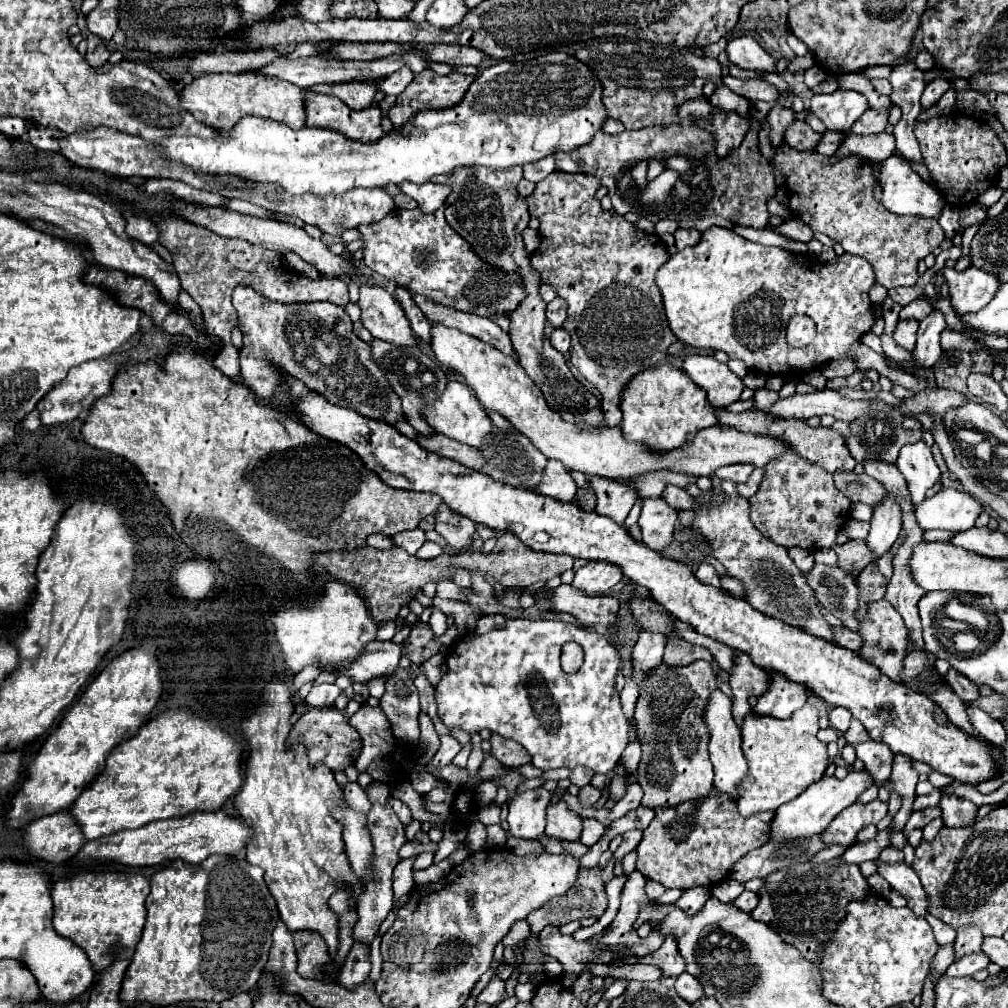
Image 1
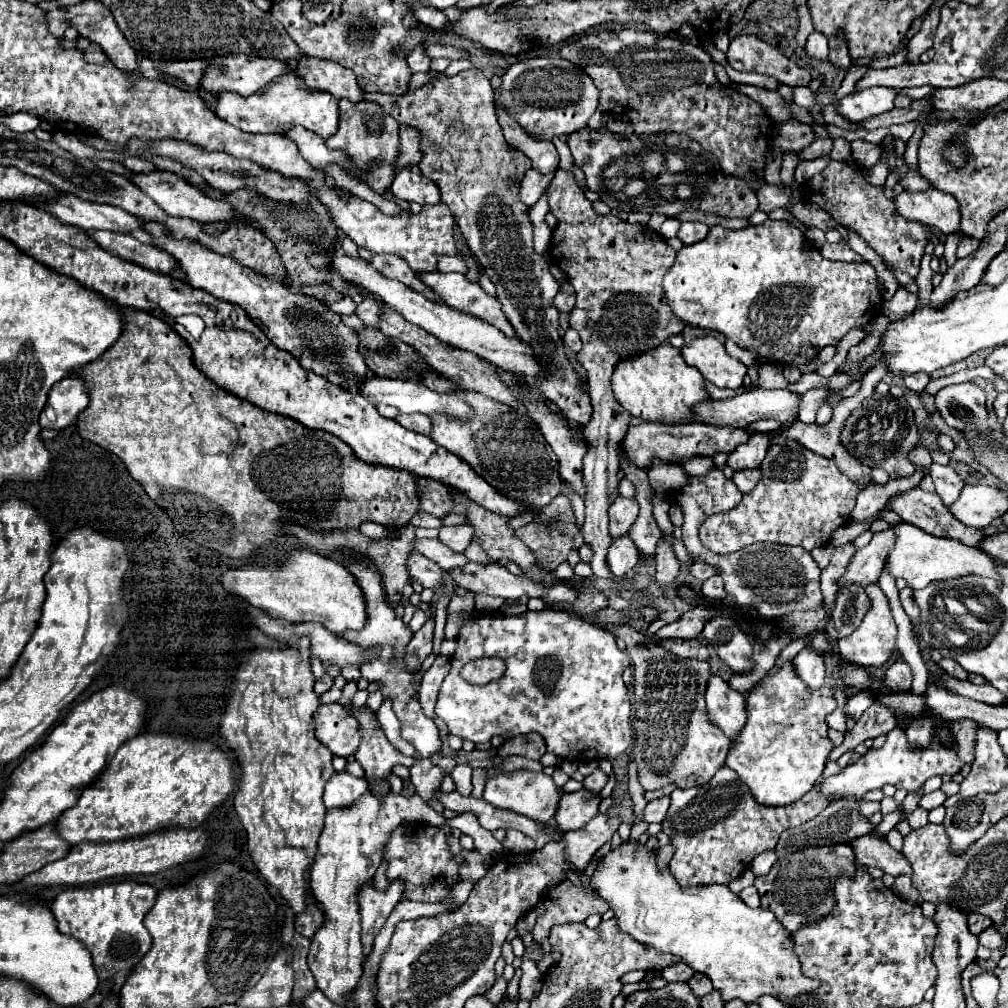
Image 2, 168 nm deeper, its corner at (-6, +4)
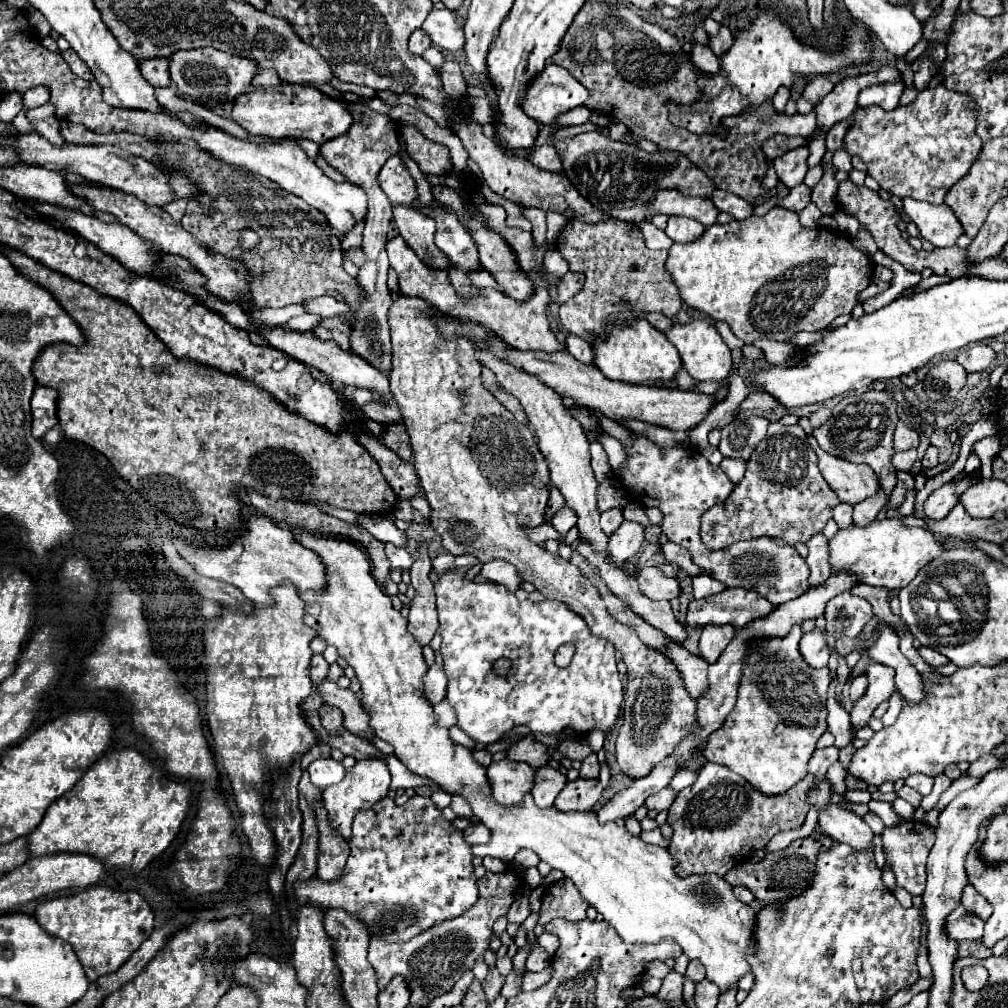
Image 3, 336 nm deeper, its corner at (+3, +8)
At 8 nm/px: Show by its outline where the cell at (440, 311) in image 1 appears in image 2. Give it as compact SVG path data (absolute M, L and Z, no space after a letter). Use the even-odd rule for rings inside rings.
M372 255L370 265L372 265L376 271L380 271L384 277L396 279L396 281L400 281L400 283L404 283L404 285L408 285L408 287L412 287L412 289L416 289L416 291L420 291L420 293L424 293L428 299L442 303L442 301L432 293L432 289L428 289L428 287L416 277L416 273L408 267L408 263L406 263L404 259L394 257L394 255Z

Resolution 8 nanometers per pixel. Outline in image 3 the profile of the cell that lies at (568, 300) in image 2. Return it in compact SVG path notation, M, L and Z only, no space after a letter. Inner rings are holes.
M567 273L561 277L559 285L557 285L557 299L559 303L565 303L567 299L571 299L573 295L577 295L583 287L583 273Z

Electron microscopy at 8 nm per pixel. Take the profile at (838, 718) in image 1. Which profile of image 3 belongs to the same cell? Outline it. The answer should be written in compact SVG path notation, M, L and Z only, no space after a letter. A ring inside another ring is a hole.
M859 675L851 681L851 701L859 701L867 689L867 675Z

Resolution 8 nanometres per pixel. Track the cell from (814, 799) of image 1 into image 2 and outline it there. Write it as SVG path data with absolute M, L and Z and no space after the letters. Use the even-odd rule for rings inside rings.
M962 719L962 721L946 723L946 727L952 735L950 745L944 745L938 737L934 737L926 749L912 747L906 739L906 729L904 727L894 727L888 733L888 739L880 749L868 749L868 753L864 757L850 763L840 775L834 775L834 777L826 779L822 783L820 793L828 799L840 799L840 797L862 799L864 793L868 793L872 789L880 789L886 783L894 785L896 789L918 791L922 787L922 783L932 775L940 775L940 777L950 775L952 777L952 775L960 773L964 765L972 765L972 761L974 761L978 723L970 721L970 719Z

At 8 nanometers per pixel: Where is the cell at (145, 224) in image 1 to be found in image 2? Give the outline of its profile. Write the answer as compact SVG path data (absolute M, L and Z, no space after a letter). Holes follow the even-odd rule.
M60 193L60 201L52 201L54 205L46 207L56 215L62 223L76 225L84 231L90 229L108 229L128 233L130 229L142 227L138 217L124 213L124 209L116 209L114 205L96 205L90 201L80 201L80 197L72 197L72 193Z

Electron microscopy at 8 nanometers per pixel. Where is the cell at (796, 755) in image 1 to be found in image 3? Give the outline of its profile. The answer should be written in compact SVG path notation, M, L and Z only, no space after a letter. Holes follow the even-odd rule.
M795 627L783 639L767 639L757 641L751 649L747 667L743 669L743 679L739 685L739 695L733 711L727 715L725 723L709 735L705 757L707 761L729 767L733 773L747 779L757 791L765 795L779 795L791 789L791 785L799 783L807 775L807 761L815 751L817 739L825 733L827 723L827 687L829 687L829 669L807 669L803 659L799 657L797 643L801 639L801 627Z

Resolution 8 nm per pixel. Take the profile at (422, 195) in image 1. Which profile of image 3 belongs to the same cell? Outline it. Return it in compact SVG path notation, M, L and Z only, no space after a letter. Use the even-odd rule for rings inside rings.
M393 155L379 173L379 185L393 205L411 205L417 199L417 185L399 155Z

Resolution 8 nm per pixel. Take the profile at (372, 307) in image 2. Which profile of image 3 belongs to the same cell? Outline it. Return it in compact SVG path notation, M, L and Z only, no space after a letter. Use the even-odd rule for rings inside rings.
M323 295L315 301L305 301L309 307L309 313L317 313L321 317L335 317L335 315L345 315L349 311L349 305L345 301L337 301L335 297Z

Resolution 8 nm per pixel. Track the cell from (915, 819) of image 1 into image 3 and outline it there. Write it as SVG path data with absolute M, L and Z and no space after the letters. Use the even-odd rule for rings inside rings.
M992 755L991 757L979 757L975 763L971 763L971 767L967 769L967 777L975 777L981 779L985 773L989 773L991 769L999 767L1002 764L1002 756Z

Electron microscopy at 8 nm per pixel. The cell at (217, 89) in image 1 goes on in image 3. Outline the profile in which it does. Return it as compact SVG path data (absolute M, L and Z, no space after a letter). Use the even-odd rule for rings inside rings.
M285 83L285 91L281 95L273 95L267 91L239 95L233 103L231 119L239 123L249 135L265 135L273 139L311 139L319 145L329 141L331 137L339 137L351 127L351 113L347 113L341 101L331 99L315 87L291 83Z

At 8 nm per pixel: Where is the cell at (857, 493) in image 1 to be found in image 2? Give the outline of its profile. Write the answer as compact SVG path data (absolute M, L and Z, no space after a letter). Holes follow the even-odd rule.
M920 487L894 497L892 507L906 523L912 523L936 537L958 539L970 547L980 547L986 537L982 529L978 531L962 525L952 513L948 513L936 493L926 493Z

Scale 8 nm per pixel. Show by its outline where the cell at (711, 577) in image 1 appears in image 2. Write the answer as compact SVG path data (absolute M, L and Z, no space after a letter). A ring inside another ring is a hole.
M718 575L710 577L704 585L702 585L702 595L710 601L722 601L726 599L726 591L724 591L724 583Z

